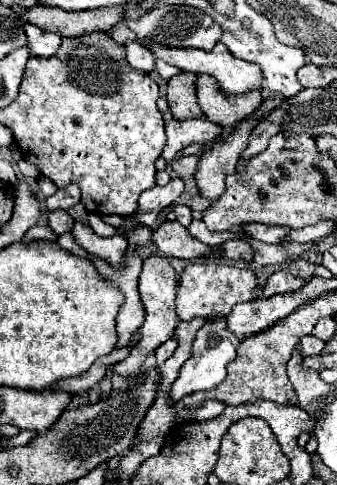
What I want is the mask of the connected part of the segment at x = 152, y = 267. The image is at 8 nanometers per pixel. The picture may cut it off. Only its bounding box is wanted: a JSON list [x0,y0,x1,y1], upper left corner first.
[110,255,178,377]

